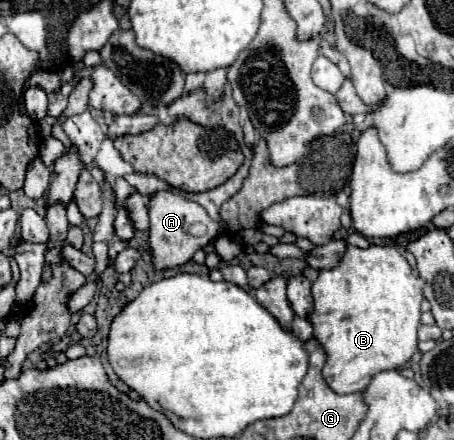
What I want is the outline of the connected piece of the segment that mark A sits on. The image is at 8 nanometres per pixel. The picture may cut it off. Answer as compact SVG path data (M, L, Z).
M159 190L149 198L149 220L149 246L153 250L153 264L157 270L185 264L195 250L205 248L219 234L219 224L207 216L203 206L183 198L173 190Z

